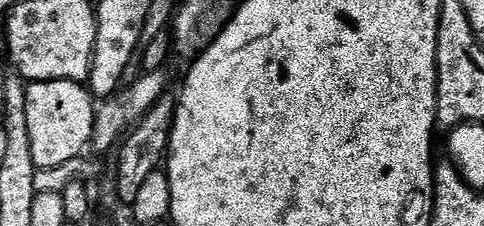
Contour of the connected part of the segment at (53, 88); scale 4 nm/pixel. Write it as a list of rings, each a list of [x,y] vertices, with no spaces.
[[[67,79],[31,82],[28,93],[28,137],[32,137],[32,161],[37,167],[50,170],[81,156],[90,147],[94,128],[95,100],[83,84]]]

